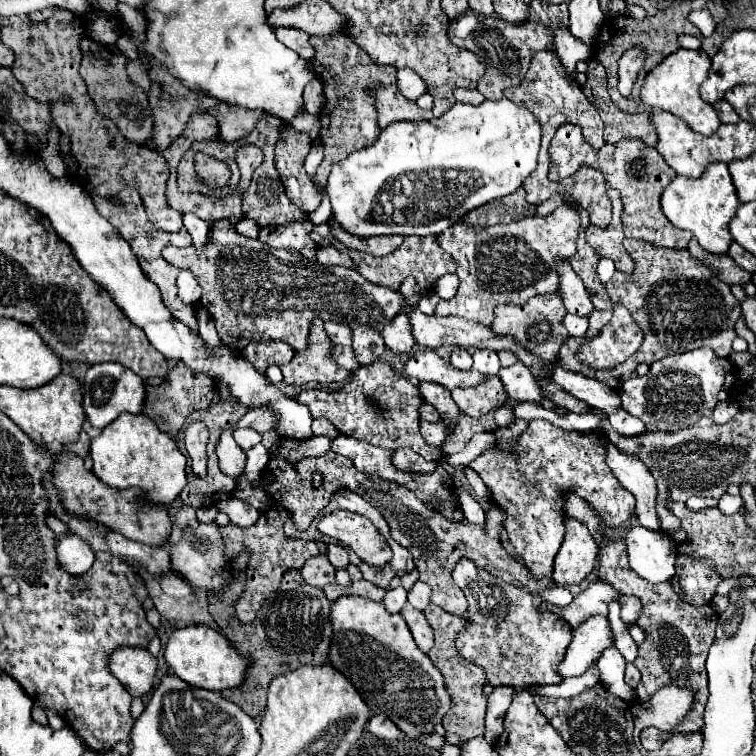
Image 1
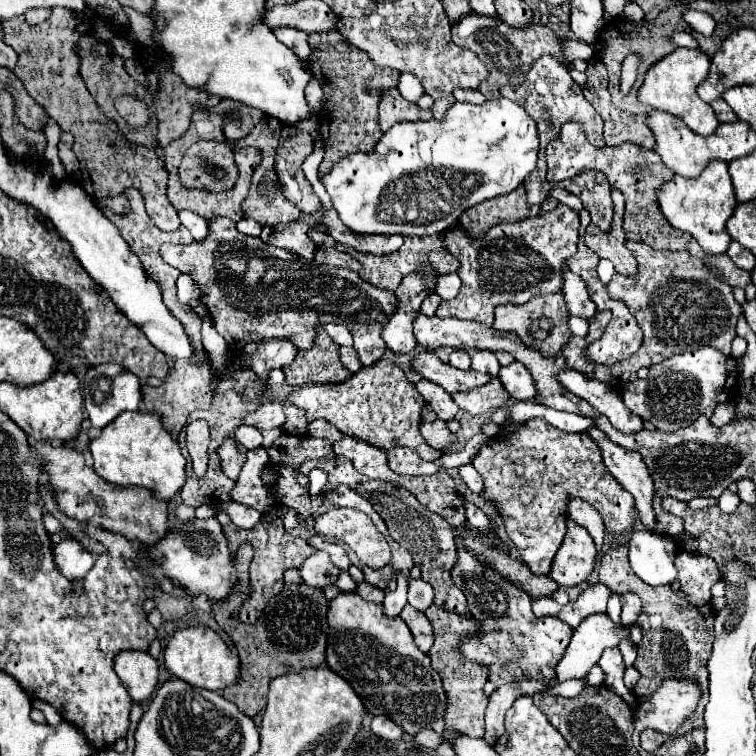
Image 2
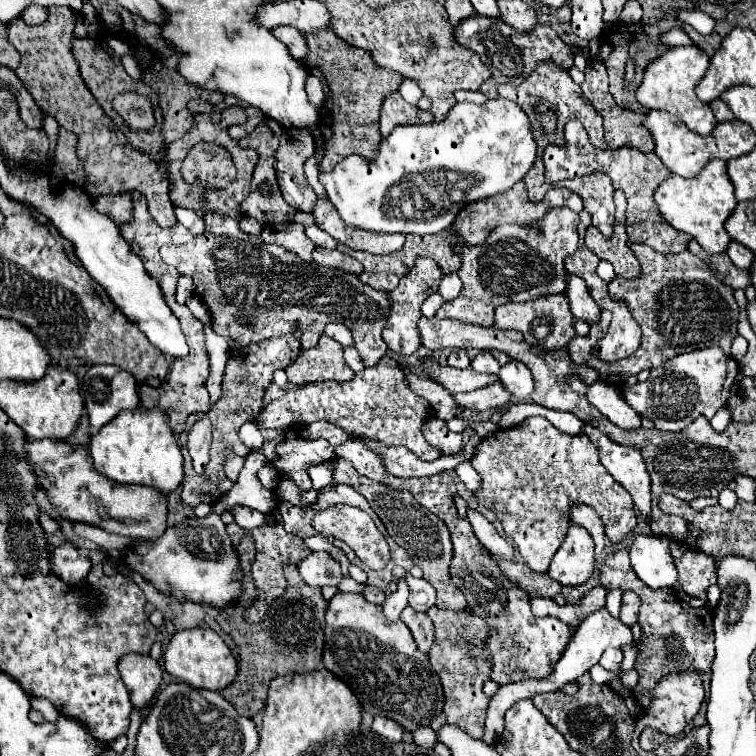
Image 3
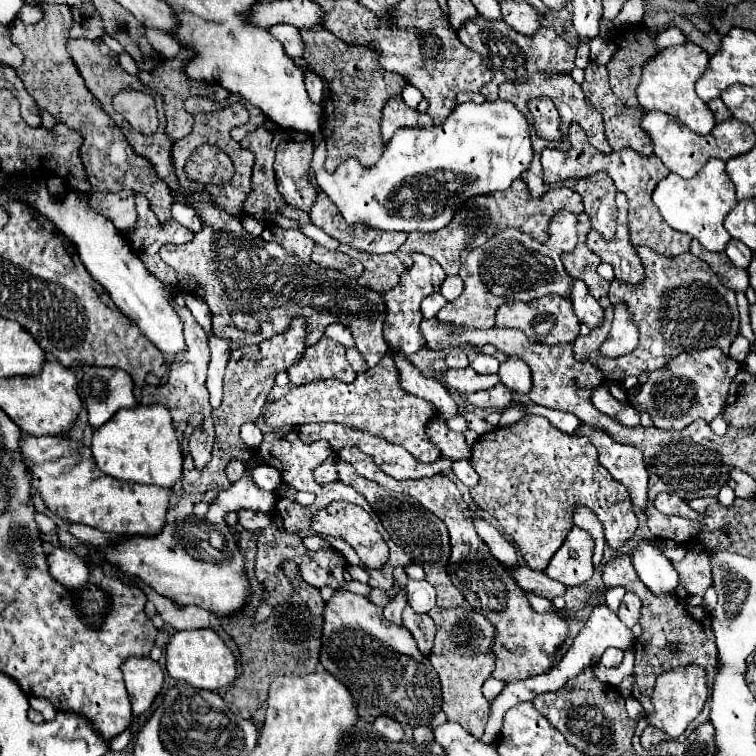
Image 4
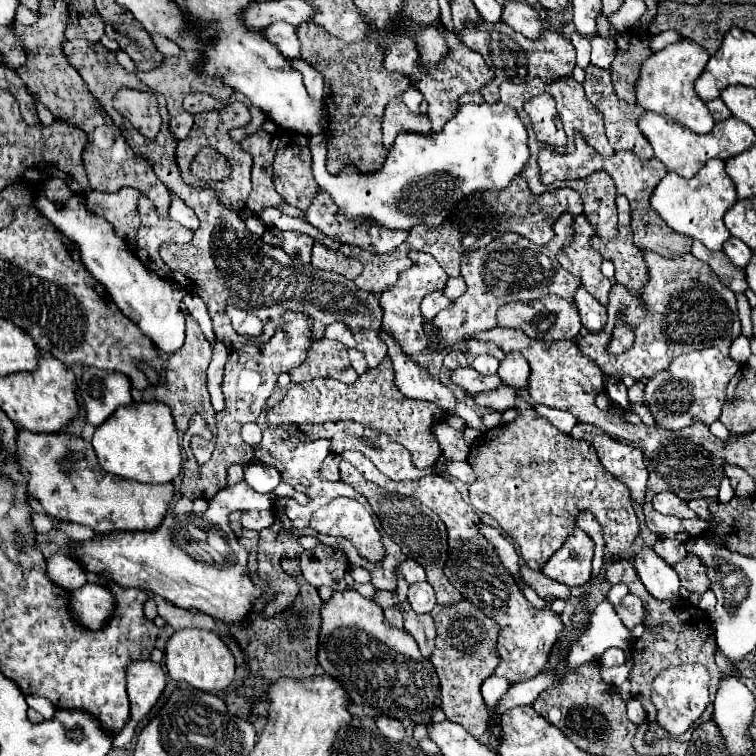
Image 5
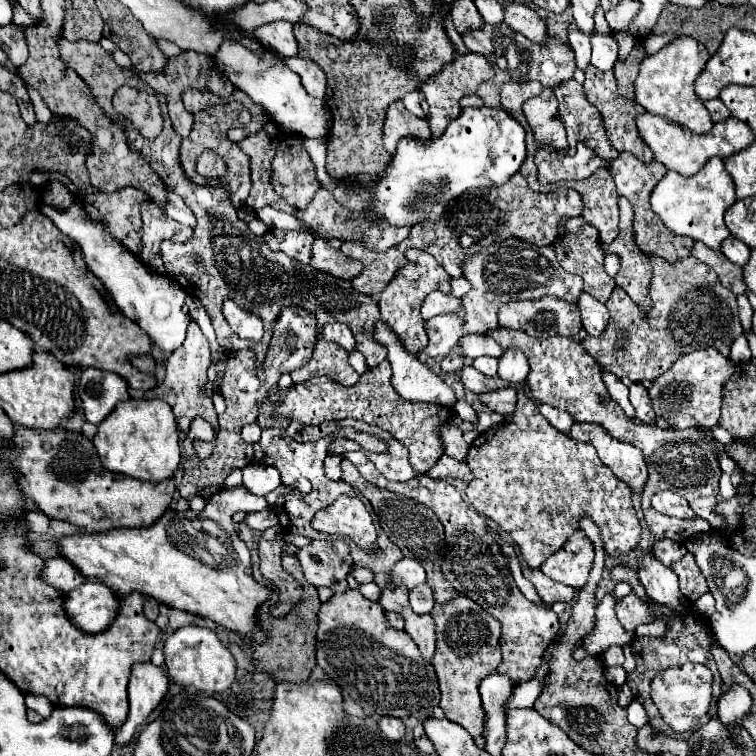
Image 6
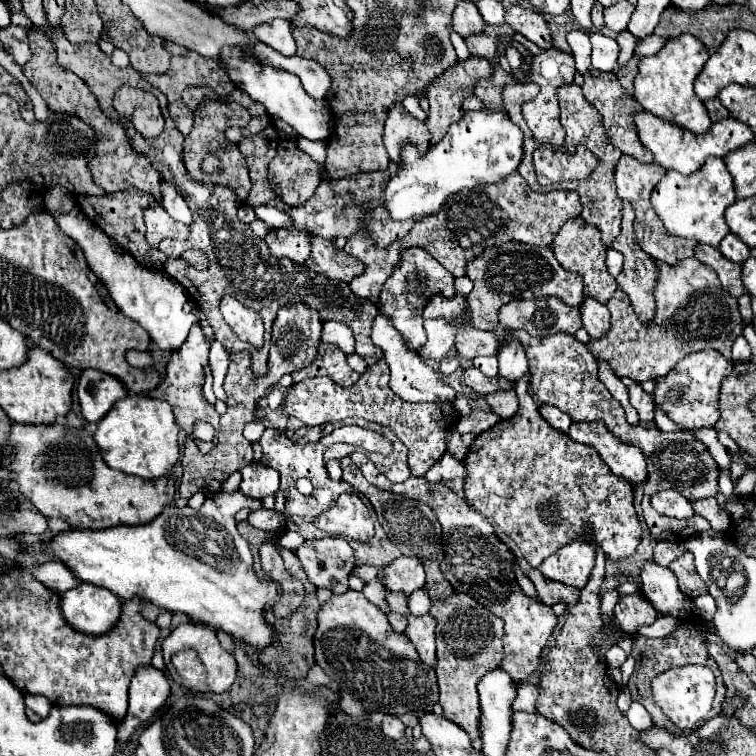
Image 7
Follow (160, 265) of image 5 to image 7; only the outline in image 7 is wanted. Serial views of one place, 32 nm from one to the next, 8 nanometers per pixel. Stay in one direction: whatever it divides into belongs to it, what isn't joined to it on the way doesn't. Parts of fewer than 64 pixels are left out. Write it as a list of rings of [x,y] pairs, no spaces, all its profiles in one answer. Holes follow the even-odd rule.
[[[160,204],[146,208],[144,220],[146,220],[146,240],[152,248],[158,248],[158,242],[164,238],[176,240],[188,238],[188,226],[180,224],[178,220],[172,220],[172,216],[168,216],[168,212],[164,212]]]

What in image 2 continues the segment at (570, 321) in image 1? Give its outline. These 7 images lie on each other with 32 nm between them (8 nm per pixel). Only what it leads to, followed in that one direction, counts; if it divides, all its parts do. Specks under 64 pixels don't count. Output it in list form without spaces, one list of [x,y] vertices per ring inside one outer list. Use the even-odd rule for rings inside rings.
[[[570,316],[568,324],[570,324],[570,328],[572,328],[572,334],[574,334],[574,336],[586,336],[586,334],[588,334],[588,322],[586,322],[586,320]]]

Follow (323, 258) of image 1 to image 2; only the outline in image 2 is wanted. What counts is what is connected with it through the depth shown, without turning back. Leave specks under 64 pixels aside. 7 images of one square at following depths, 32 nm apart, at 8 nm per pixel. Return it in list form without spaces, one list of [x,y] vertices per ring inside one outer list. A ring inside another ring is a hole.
[[[316,248],[314,260],[318,264],[328,264],[328,266],[340,266],[340,268],[350,268],[354,272],[360,270],[360,262],[356,262],[352,256],[338,252],[336,248]]]

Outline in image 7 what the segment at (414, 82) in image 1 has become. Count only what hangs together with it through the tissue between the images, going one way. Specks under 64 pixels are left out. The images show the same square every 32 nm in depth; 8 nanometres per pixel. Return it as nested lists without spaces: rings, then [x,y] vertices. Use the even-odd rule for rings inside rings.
[[[408,96],[404,102],[404,108],[414,116],[414,118],[418,118],[418,120],[426,120],[428,116],[426,116],[426,112],[420,108],[420,104],[418,104],[418,96]]]

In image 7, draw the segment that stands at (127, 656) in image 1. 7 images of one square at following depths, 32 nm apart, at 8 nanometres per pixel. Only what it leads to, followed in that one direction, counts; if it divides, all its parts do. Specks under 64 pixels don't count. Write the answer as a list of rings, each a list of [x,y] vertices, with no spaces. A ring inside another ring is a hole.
[[[154,666],[138,668],[136,676],[132,678],[128,712],[118,724],[118,740],[130,738],[142,722],[148,722],[166,704],[168,696],[170,682],[160,670],[156,670]]]

